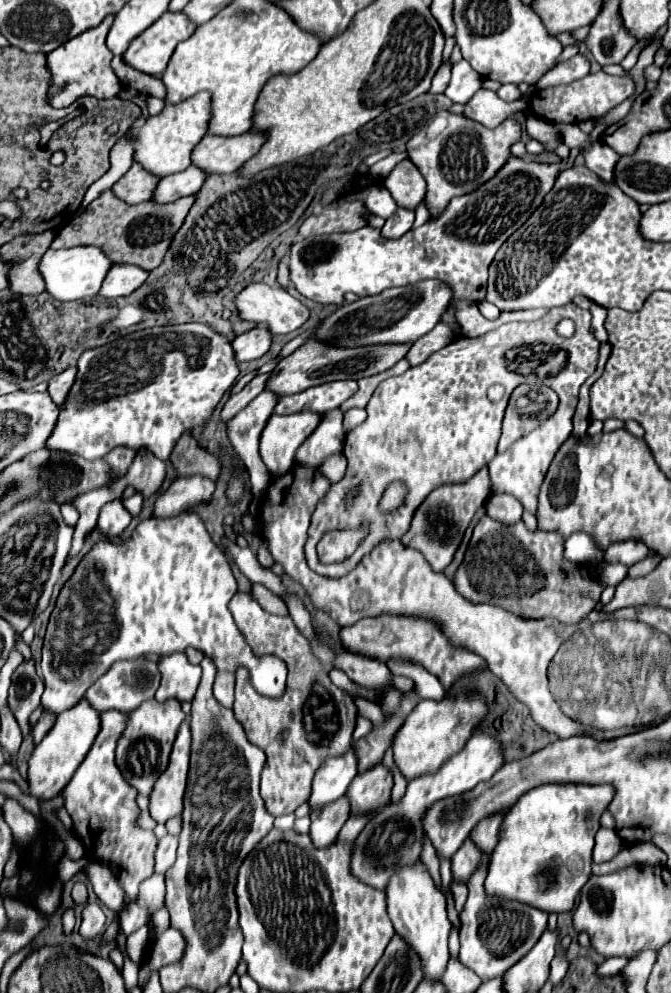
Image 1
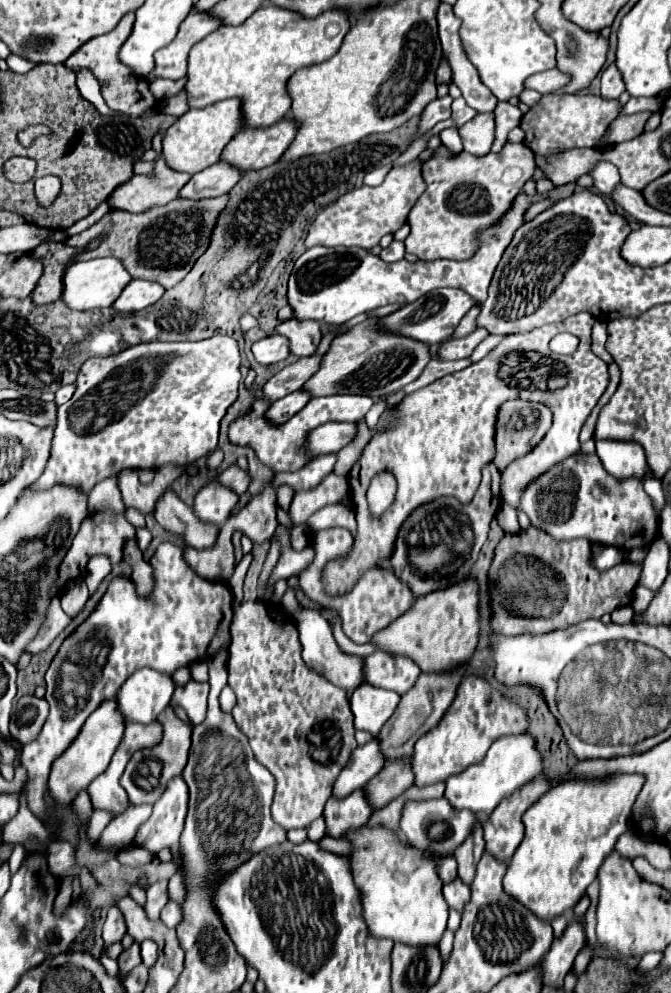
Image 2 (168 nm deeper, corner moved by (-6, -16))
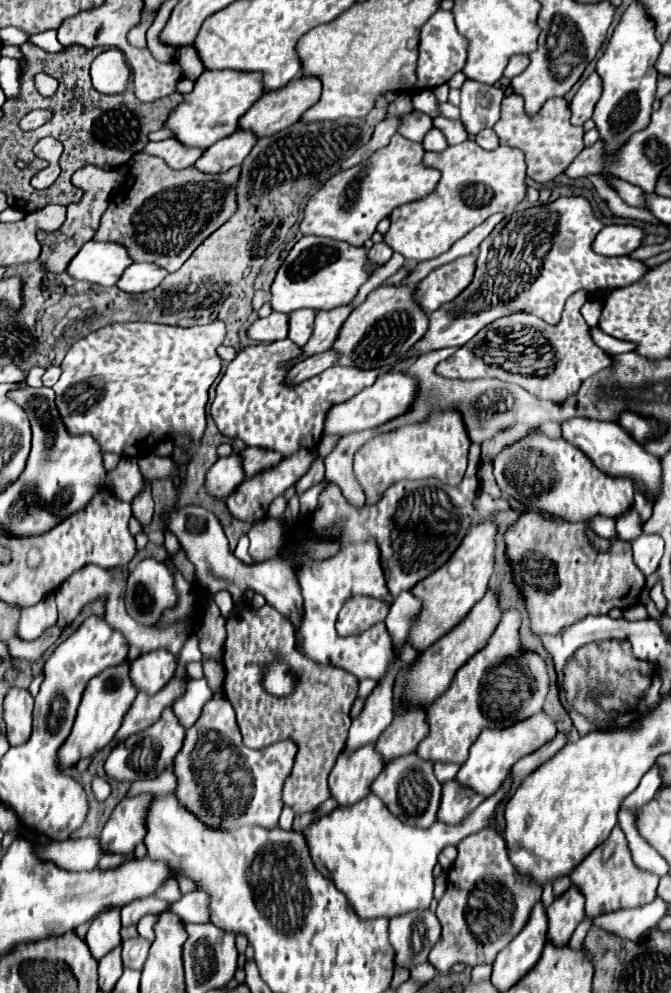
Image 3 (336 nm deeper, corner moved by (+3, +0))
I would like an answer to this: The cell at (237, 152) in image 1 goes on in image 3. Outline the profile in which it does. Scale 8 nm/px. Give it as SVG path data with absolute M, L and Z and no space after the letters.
M300 76L296 80L292 80L290 84L286 84L284 88L278 90L270 90L266 92L242 118L240 118L240 128L250 128L256 132L258 138L270 136L272 132L280 132L292 124L296 124L302 114L314 106L320 98L322 92L322 82L316 76Z

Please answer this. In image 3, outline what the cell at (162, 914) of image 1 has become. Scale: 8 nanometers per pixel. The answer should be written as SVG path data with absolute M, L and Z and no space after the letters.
M202 890L190 892L172 904L172 912L176 912L188 924L206 924L206 922L210 922L208 902L210 900L208 900L206 892L202 892Z

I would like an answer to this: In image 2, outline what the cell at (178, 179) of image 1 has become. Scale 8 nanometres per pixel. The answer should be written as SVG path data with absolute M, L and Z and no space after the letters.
M217 162L203 172L195 174L181 190L179 198L187 200L205 200L205 198L217 198L229 192L233 184L237 184L237 178L241 178L241 172L231 168L225 162Z

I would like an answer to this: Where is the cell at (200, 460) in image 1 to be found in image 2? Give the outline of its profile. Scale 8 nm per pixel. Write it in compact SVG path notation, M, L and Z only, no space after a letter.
M229 466L227 470L223 470L223 472L219 472L217 476L215 476L215 480L217 482L221 482L221 484L225 484L225 486L229 486L233 492L237 492L237 494L243 494L245 490L247 490L247 486L249 486L249 472L245 472L245 470L241 470L239 466Z

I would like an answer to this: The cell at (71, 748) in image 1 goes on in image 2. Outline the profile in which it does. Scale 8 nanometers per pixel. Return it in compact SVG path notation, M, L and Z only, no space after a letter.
M115 698L105 700L105 704L101 704L97 712L93 712L93 716L89 716L89 720L83 724L77 734L77 740L73 740L73 744L61 756L57 756L51 766L47 788L55 806L67 806L69 802L73 802L77 792L85 790L109 766L111 756L117 744L121 742L123 728L125 728L125 722L121 720L121 714L117 712Z

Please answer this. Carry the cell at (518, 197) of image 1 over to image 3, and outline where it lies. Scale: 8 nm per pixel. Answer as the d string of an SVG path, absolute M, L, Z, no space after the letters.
M304 236L290 250L288 258L280 266L274 284L272 284L272 310L276 312L294 312L300 308L312 310L332 310L336 306L350 304L358 294L358 288L368 280L368 272L364 272L366 250L352 248L344 242Z

